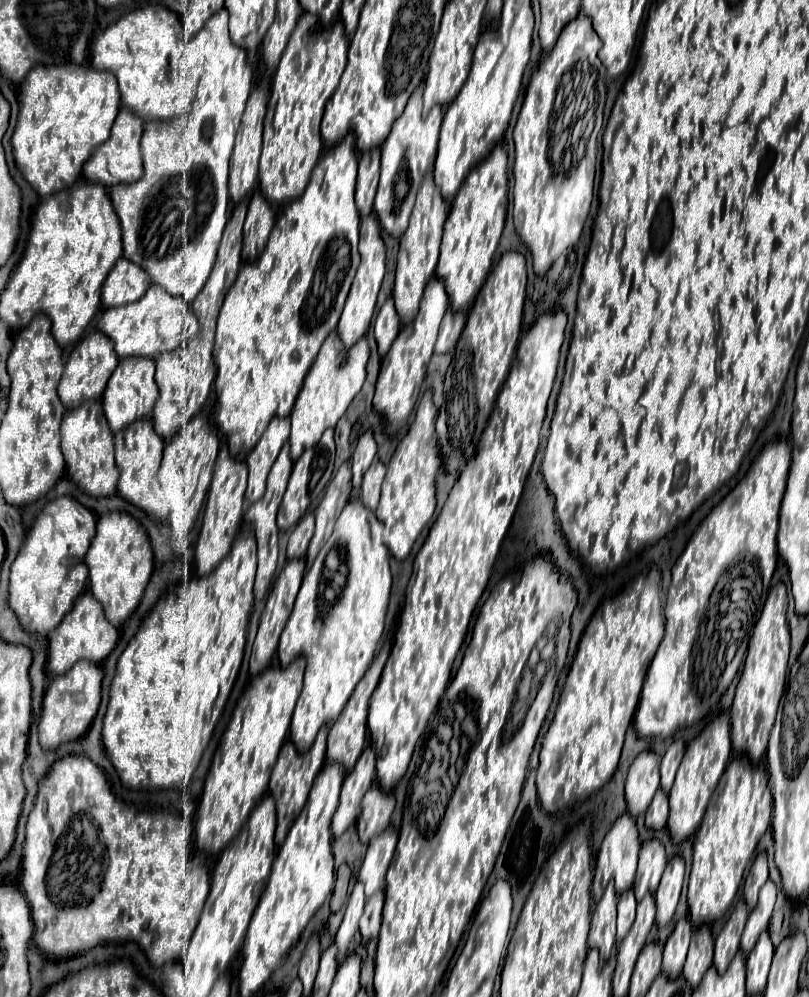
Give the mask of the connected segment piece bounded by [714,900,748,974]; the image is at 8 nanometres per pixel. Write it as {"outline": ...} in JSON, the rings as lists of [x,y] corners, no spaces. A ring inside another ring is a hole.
{"outline":[[[740,900],[736,904],[736,908],[732,910],[726,926],[722,928],[722,932],[716,938],[716,950],[714,950],[714,966],[718,970],[718,974],[726,972],[726,966],[730,964],[730,958],[734,958],[734,954],[740,948],[740,936],[744,930],[748,918],[748,908],[746,904]]]}

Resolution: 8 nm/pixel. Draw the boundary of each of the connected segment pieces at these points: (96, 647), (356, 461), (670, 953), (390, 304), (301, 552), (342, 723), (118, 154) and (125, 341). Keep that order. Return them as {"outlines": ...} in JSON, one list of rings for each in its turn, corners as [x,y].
{"outlines":[[[[82,594],[70,614],[62,620],[62,624],[48,636],[48,662],[46,668],[52,676],[66,674],[78,660],[90,660],[92,664],[102,664],[102,660],[114,650],[118,638],[118,630],[106,620],[100,602],[90,594]]],[[[364,432],[362,438],[358,440],[358,446],[352,454],[352,494],[350,498],[354,498],[358,494],[358,486],[362,486],[362,474],[366,472],[366,468],[372,464],[376,456],[376,442],[372,432]]],[[[684,918],[676,924],[672,936],[668,938],[668,942],[664,946],[662,972],[668,978],[678,978],[682,974],[682,968],[684,968],[684,962],[686,962],[686,952],[688,952],[688,946],[690,946],[690,938],[692,938],[692,926]]],[[[388,298],[386,304],[382,306],[382,310],[378,312],[378,318],[376,318],[376,324],[374,324],[374,336],[376,336],[376,342],[378,342],[380,356],[388,354],[398,332],[400,332],[400,318],[398,318],[398,312],[394,308],[394,300]]],[[[308,512],[298,522],[298,526],[294,528],[294,532],[290,534],[290,540],[288,540],[288,558],[290,560],[292,558],[304,558],[306,556],[306,550],[308,550],[310,538],[312,538],[312,532],[314,532],[314,514]]],[[[386,642],[380,650],[380,654],[374,658],[372,666],[368,668],[368,672],[364,674],[364,678],[358,682],[352,698],[348,700],[346,708],[342,710],[340,718],[334,722],[334,726],[330,728],[330,734],[328,734],[328,752],[326,752],[326,758],[330,758],[332,762],[338,762],[344,772],[350,772],[354,768],[354,762],[358,762],[362,750],[364,750],[364,744],[366,744],[366,718],[368,718],[368,704],[370,704],[370,696],[372,692],[376,690],[378,682],[380,682],[380,674],[382,674],[382,668],[388,660],[388,652],[390,652],[390,642]]],[[[122,108],[112,126],[112,134],[108,142],[98,146],[96,152],[90,156],[90,160],[84,164],[86,180],[102,184],[104,188],[136,182],[142,176],[142,154],[140,154],[142,130],[144,130],[144,122],[136,114],[130,114],[130,110]]],[[[150,286],[146,294],[132,304],[108,308],[100,316],[96,328],[102,330],[112,342],[118,358],[128,356],[142,356],[142,358],[156,358],[162,352],[178,348],[182,342],[193,339],[198,332],[198,318],[194,318],[192,304],[184,302],[184,296],[170,296],[162,286]]]]}

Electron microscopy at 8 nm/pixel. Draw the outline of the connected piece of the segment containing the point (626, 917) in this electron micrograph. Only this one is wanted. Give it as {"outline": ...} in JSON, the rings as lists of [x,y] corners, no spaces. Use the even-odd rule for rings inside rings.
{"outline":[[[628,890],[618,900],[618,934],[616,934],[616,942],[622,942],[622,938],[628,934],[630,926],[634,924],[634,918],[636,918],[636,898],[634,898],[634,890]]]}

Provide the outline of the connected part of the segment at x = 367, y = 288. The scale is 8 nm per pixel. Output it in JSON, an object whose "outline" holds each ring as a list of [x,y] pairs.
{"outline":[[[370,214],[368,218],[362,220],[360,246],[358,248],[360,248],[362,262],[358,266],[358,272],[356,272],[354,284],[350,288],[342,318],[340,318],[338,328],[336,328],[336,334],[338,334],[340,342],[344,344],[346,350],[350,350],[366,334],[370,320],[372,320],[372,314],[374,314],[374,308],[376,308],[376,298],[378,298],[378,292],[380,292],[380,286],[382,286],[382,280],[386,274],[386,248],[384,248],[384,242],[380,238],[380,226],[378,226],[378,220],[374,214]]]}

